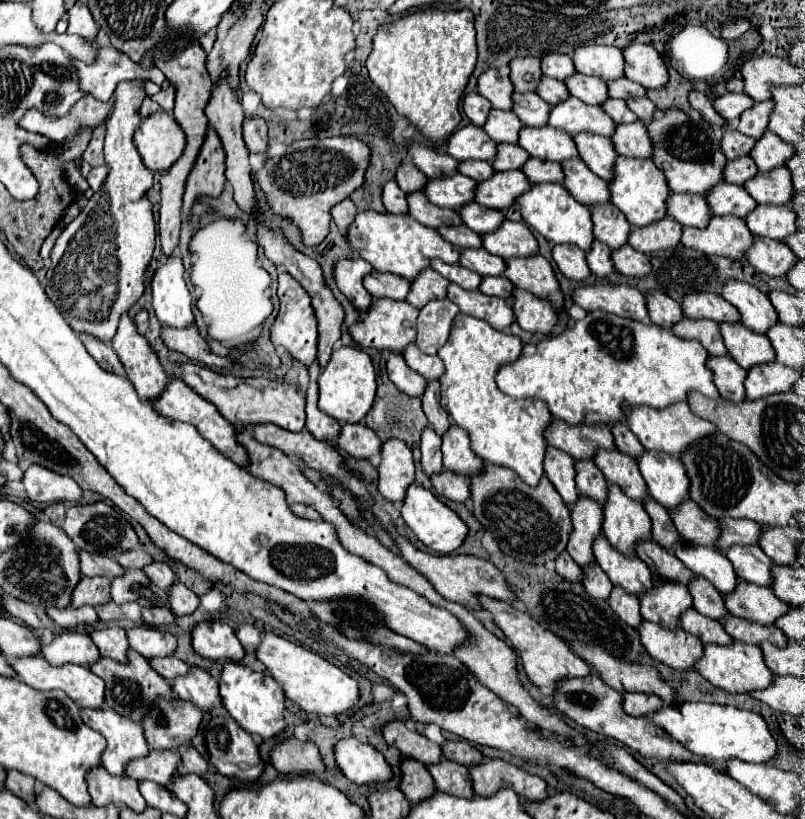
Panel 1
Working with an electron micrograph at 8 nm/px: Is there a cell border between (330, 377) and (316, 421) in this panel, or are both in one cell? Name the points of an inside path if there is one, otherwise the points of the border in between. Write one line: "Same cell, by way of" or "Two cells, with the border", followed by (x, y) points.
Two cells, with the border (321, 368), (317, 382), (319, 393), (318, 407), (324, 413), (329, 414), (330, 417), (342, 423)

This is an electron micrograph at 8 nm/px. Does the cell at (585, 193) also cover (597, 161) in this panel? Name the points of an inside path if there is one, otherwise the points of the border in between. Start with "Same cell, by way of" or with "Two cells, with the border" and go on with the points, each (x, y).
Two cells, with the border (579, 158), (586, 163), (591, 172), (594, 172), (609, 184)

